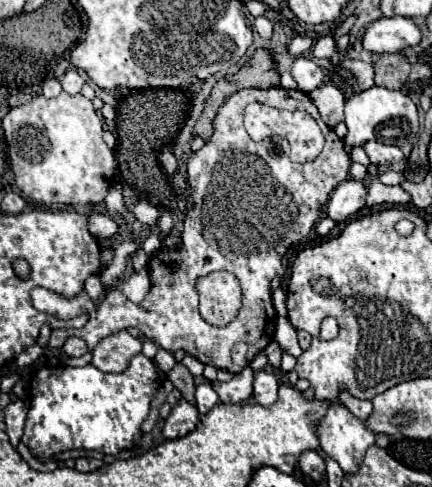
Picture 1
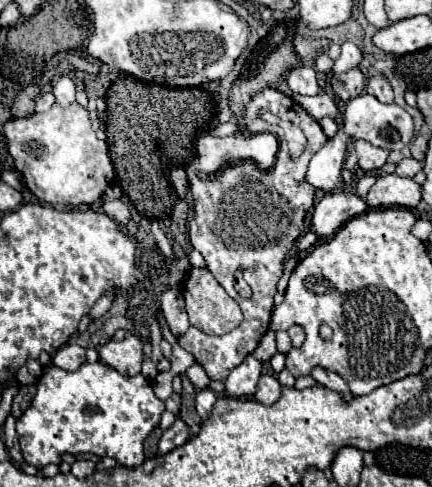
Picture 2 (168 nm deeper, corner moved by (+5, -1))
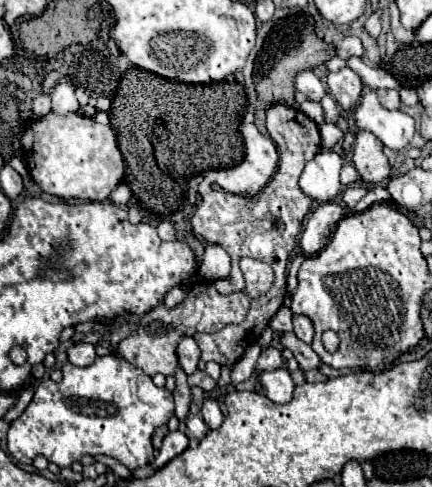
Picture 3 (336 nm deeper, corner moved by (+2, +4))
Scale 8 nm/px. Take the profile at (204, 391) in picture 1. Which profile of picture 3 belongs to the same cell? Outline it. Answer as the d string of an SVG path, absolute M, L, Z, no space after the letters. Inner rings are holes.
M206 395L206 399L204 399L202 417L204 417L204 421L206 421L206 425L208 425L210 429L216 429L216 427L222 425L224 415L222 415L222 411L220 411L218 401L216 401L214 397L210 397L210 395Z

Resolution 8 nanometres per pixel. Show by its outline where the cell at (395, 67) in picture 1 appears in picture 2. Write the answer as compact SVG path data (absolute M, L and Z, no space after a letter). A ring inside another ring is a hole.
M383 76L369 78L369 82L367 82L367 94L375 96L379 102L385 102L385 104L393 102L393 88L391 88L391 84Z

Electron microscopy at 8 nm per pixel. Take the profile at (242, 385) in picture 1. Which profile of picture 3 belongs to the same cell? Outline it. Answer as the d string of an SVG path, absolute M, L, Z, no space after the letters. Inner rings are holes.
M266 347L260 357L258 357L258 363L256 363L256 371L274 371L278 367L284 365L284 359L282 359L282 353L280 349L276 347Z

